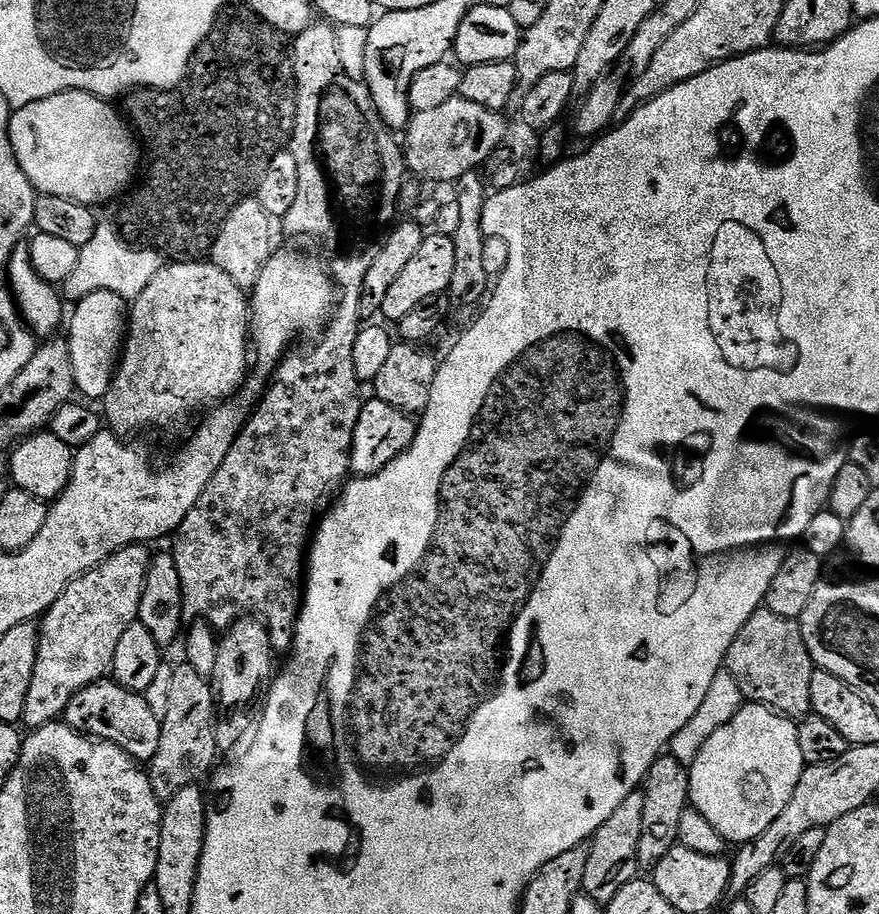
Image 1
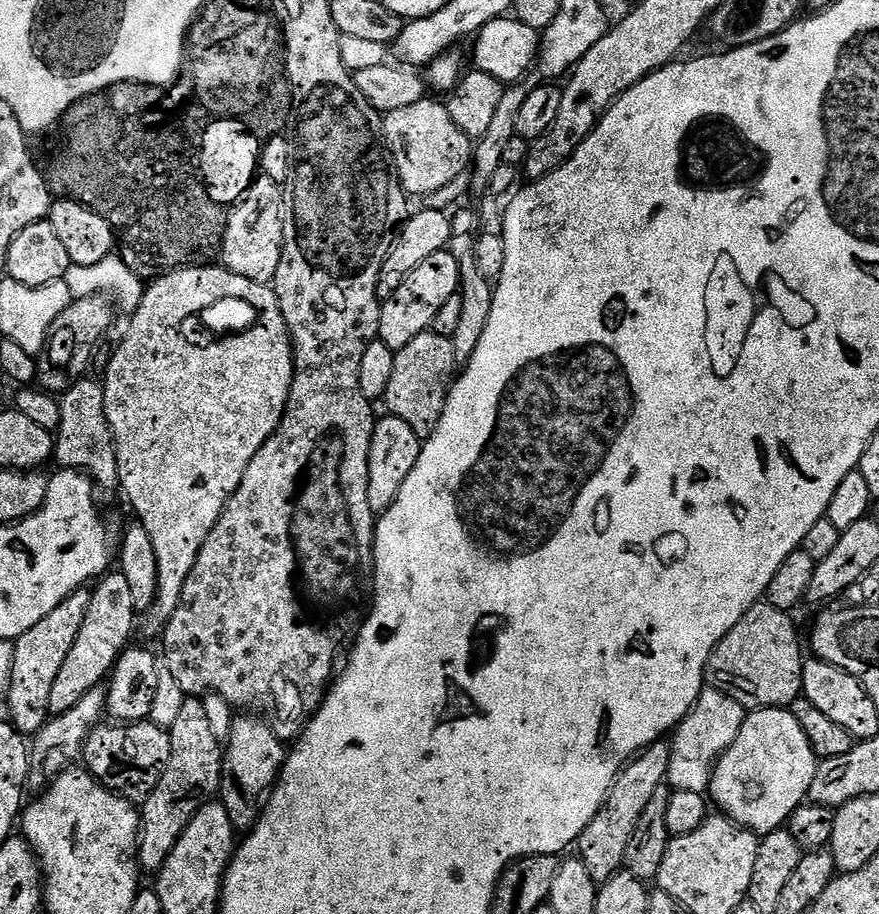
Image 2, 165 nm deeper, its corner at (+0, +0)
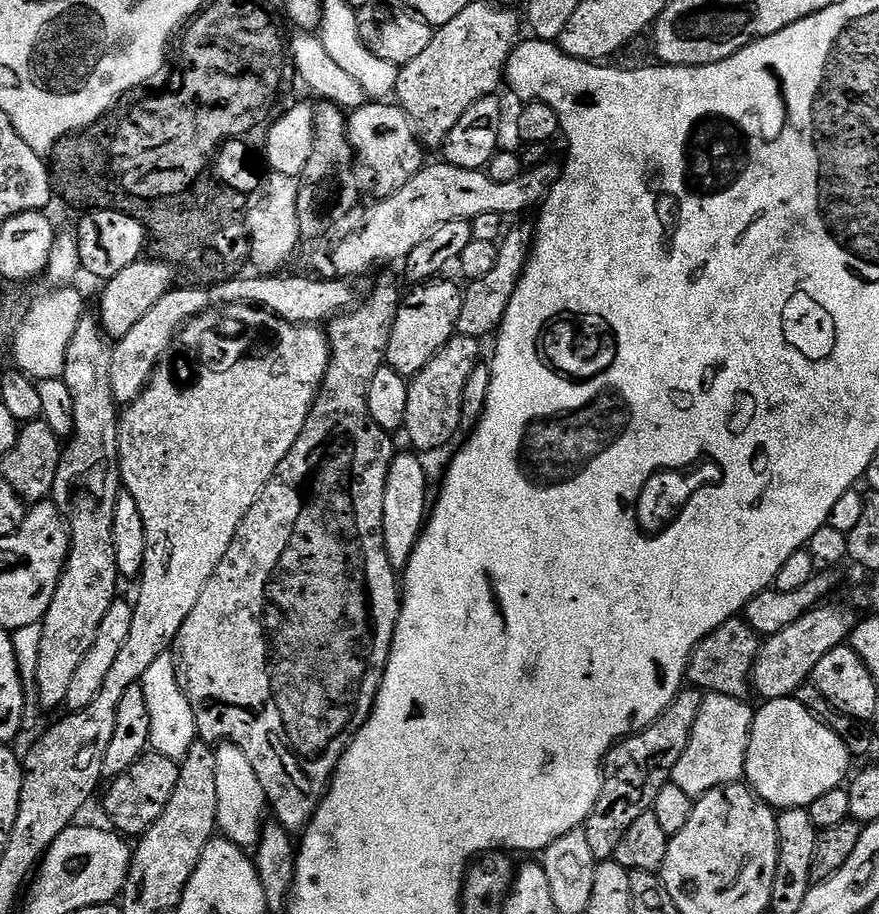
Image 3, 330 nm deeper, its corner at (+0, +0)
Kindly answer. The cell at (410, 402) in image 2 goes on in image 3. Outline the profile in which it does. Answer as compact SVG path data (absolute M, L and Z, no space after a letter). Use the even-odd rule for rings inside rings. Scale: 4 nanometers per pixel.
M459 334L452 336L430 362L417 376L408 380L408 393L406 394L406 418L404 419L403 435L408 435L408 440L417 453L432 452L443 444L448 444L455 438L456 432L461 431L460 419L462 418L462 390L466 390L466 378L470 378L470 370L481 359L480 340Z

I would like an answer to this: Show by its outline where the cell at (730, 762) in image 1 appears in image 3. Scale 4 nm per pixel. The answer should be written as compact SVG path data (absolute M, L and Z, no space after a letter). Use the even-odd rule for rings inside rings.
M794 698L770 700L759 706L752 717L744 780L760 799L776 810L807 808L814 798L822 798L849 779L850 757L842 738L822 726L806 706Z

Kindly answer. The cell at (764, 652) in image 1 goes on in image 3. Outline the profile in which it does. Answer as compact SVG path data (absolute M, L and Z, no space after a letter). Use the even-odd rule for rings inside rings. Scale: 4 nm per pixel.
M743 619L727 620L722 627L710 633L692 652L688 663L687 683L705 693L717 692L744 700L747 692L750 692L752 667L756 661L756 655L760 653L761 643L761 637L757 636L756 631Z

